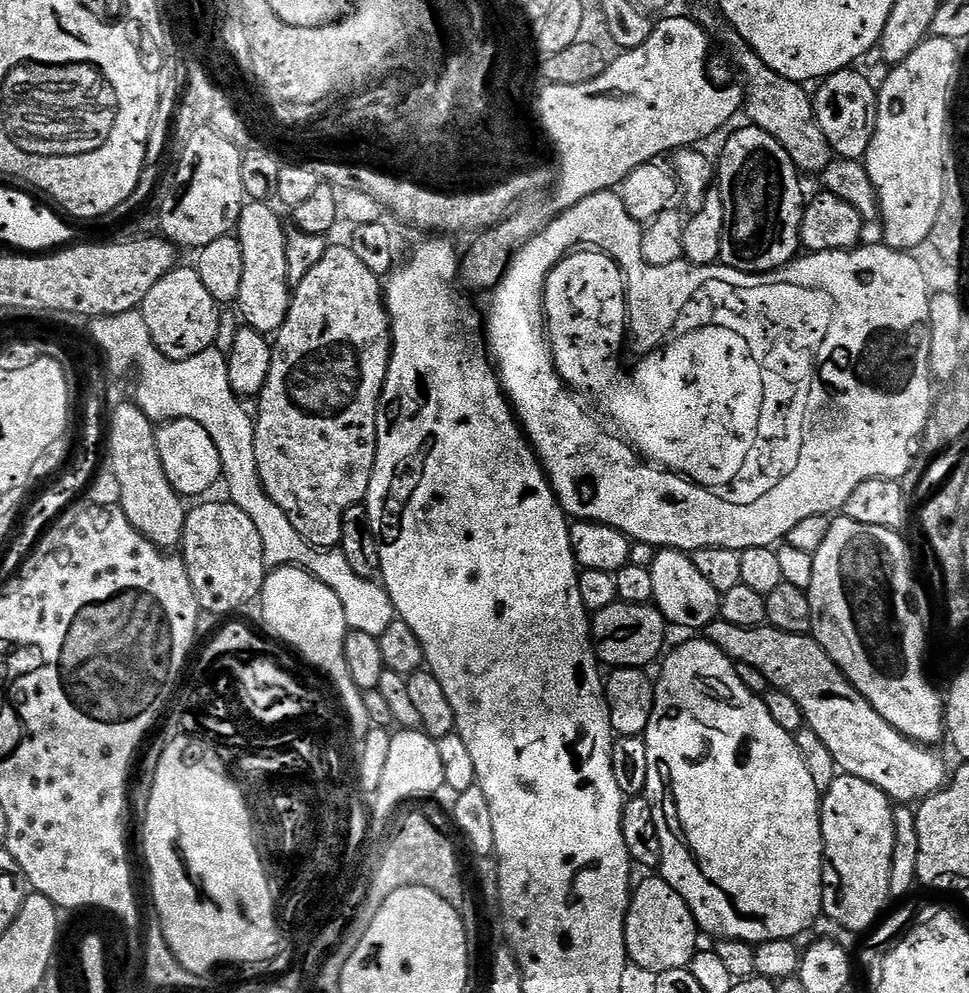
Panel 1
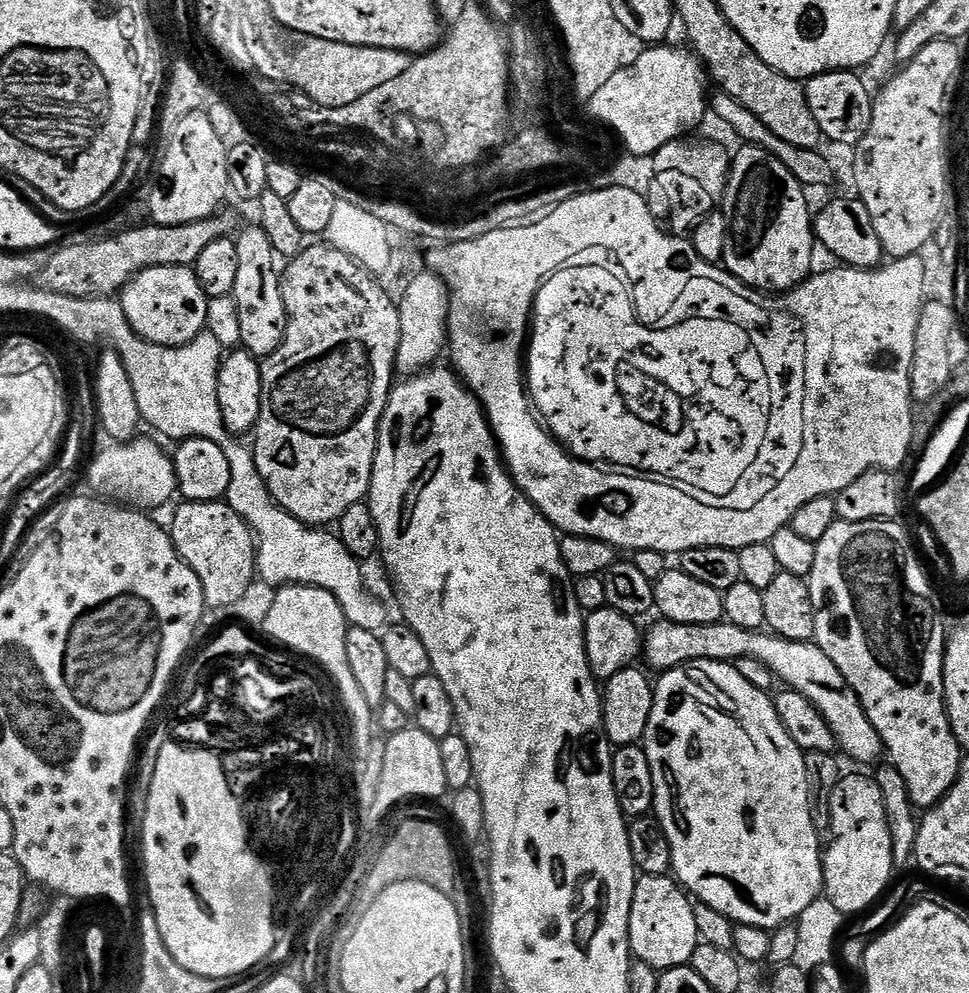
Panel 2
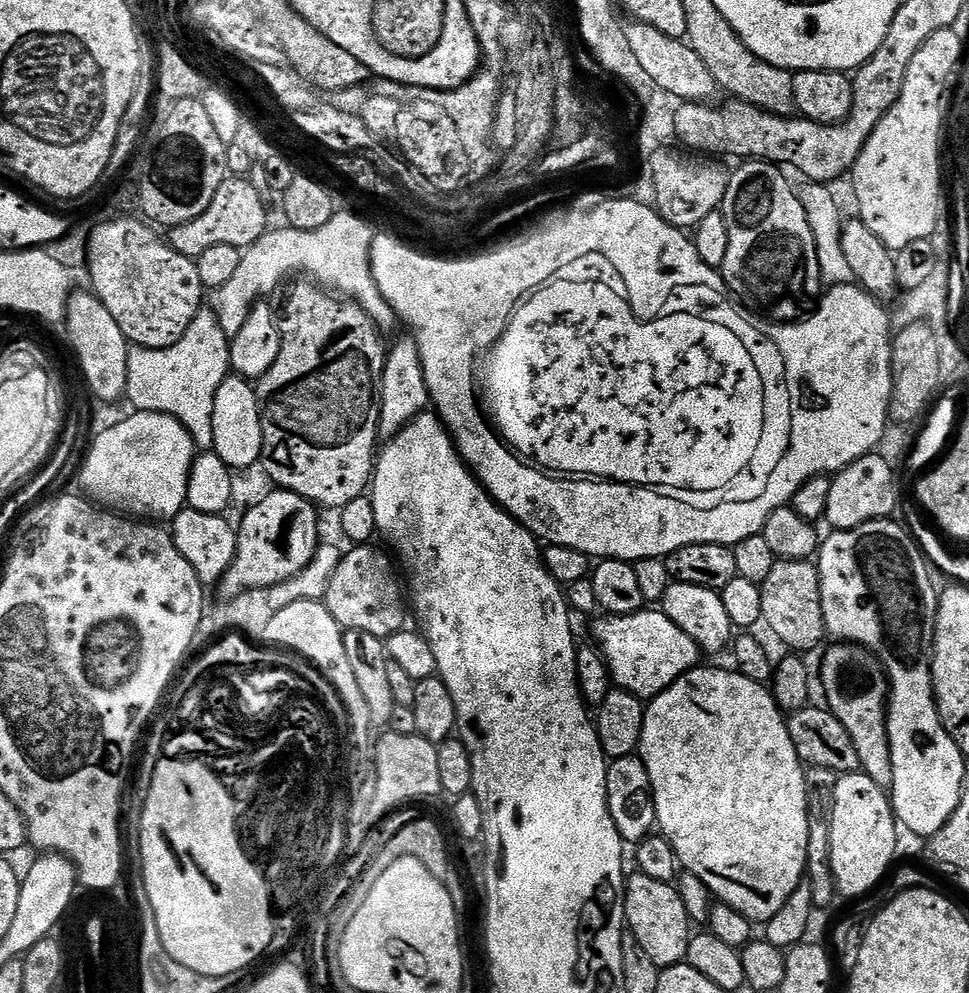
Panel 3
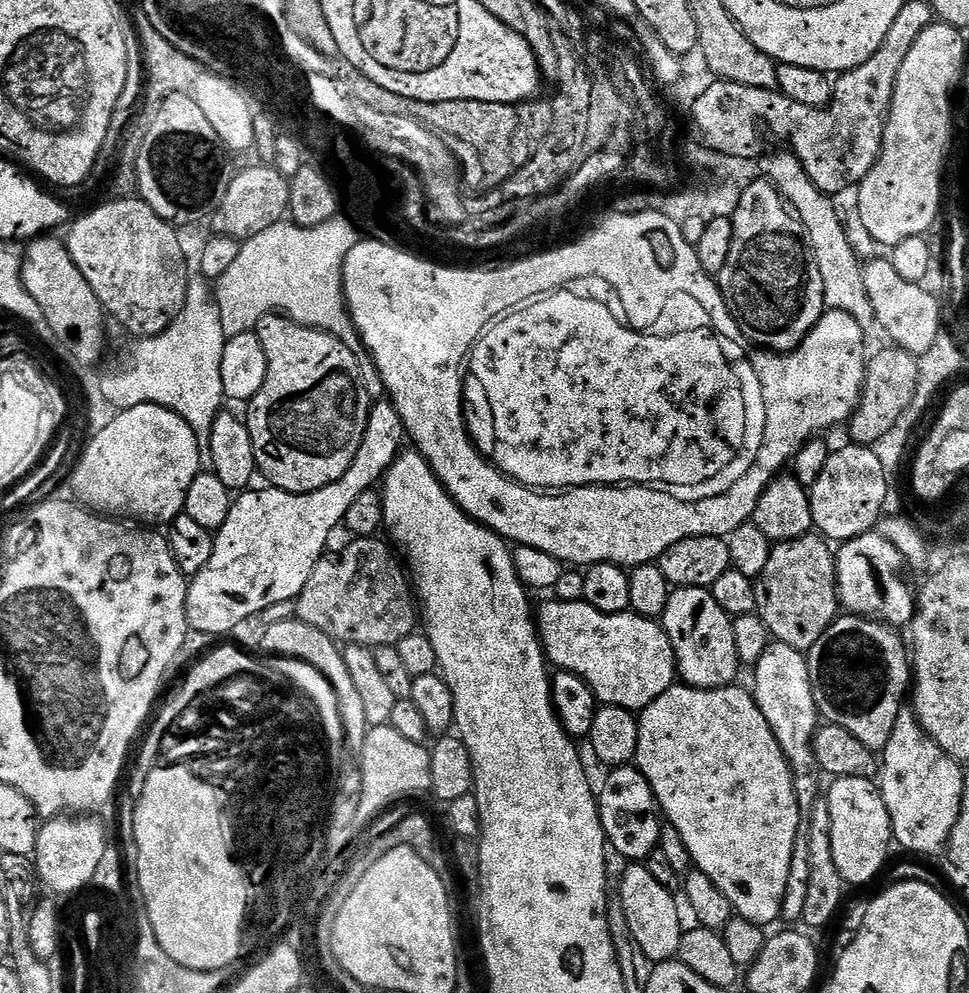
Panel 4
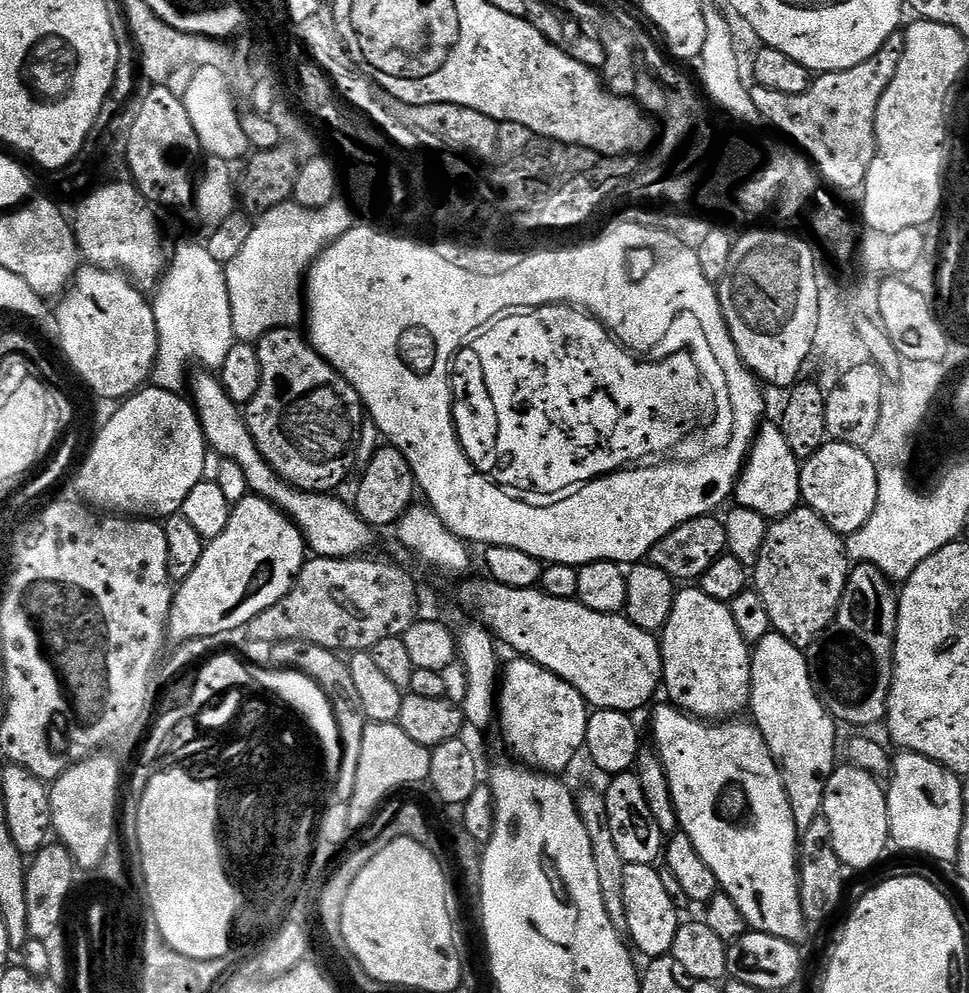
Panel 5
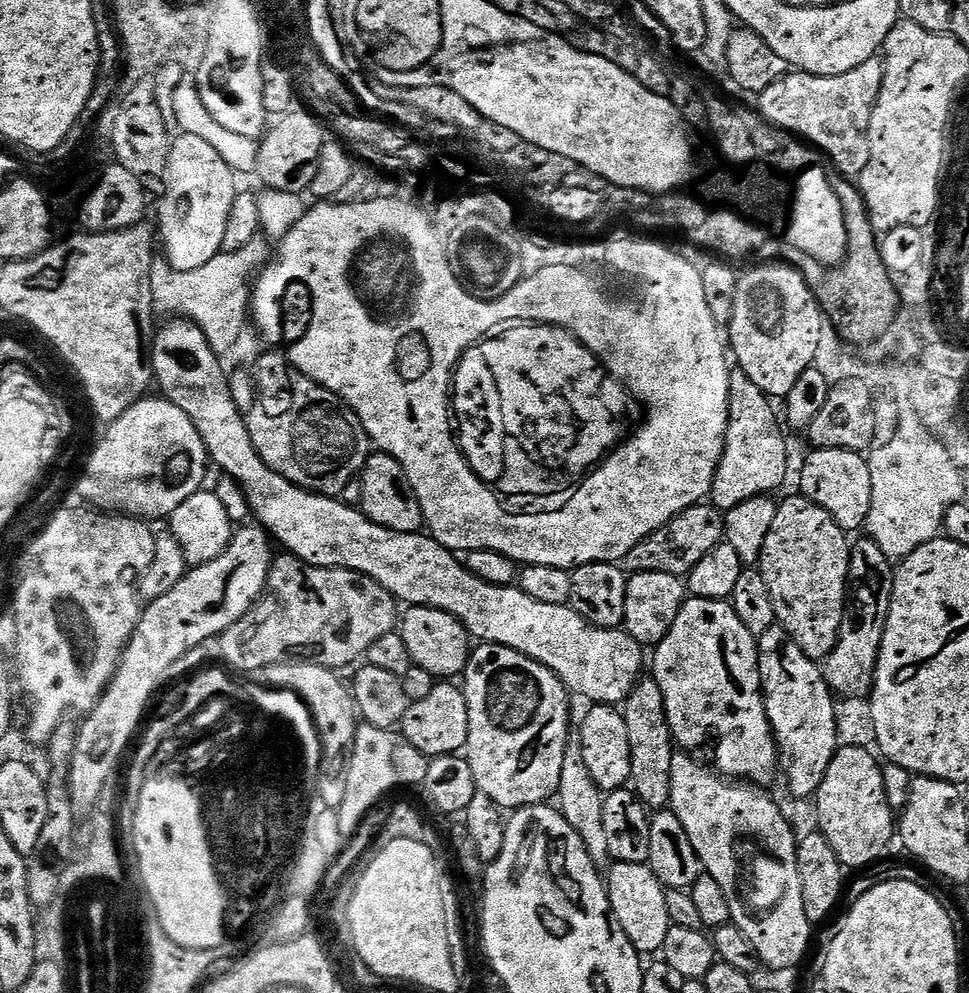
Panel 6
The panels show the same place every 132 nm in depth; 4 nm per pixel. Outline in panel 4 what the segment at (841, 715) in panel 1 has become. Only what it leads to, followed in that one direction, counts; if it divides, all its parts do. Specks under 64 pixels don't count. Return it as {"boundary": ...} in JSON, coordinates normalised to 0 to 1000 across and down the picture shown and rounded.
{"boundary":[[[573,602],[566,603],[555,612],[555,635],[561,651],[561,660],[571,674],[600,681],[611,692],[611,697],[620,710],[645,713],[647,717],[659,719],[667,711],[671,711],[671,707],[675,707],[675,703],[687,699],[687,695],[699,688],[696,651],[691,651],[691,642],[681,624],[662,621],[651,614],[638,618],[621,618],[602,604],[580,606]]]}

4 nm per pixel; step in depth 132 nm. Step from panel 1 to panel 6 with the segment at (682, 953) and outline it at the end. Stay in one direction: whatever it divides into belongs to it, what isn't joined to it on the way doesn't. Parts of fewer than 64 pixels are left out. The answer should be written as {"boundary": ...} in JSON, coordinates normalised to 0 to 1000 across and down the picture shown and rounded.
{"boundary":[[[633,869],[625,878],[625,893],[632,922],[638,924],[638,933],[646,937],[646,945],[662,961],[680,960],[687,949],[687,941],[695,933],[688,916],[687,895],[668,870]]]}

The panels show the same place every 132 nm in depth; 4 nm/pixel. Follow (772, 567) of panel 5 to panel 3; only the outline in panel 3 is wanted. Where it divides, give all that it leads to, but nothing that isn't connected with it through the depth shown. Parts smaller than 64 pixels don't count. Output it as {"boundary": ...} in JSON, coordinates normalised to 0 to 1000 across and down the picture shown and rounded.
{"boundary":[[[802,564],[799,574],[795,574],[795,582],[791,582],[791,586],[784,589],[784,597],[786,598],[786,618],[788,619],[787,627],[793,628],[793,632],[806,645],[809,649],[814,649],[817,653],[822,653],[826,657],[834,657],[837,653],[842,653],[846,649],[846,644],[851,644],[852,633],[850,631],[850,619],[848,618],[848,594],[846,593],[846,574],[838,564]]]}

